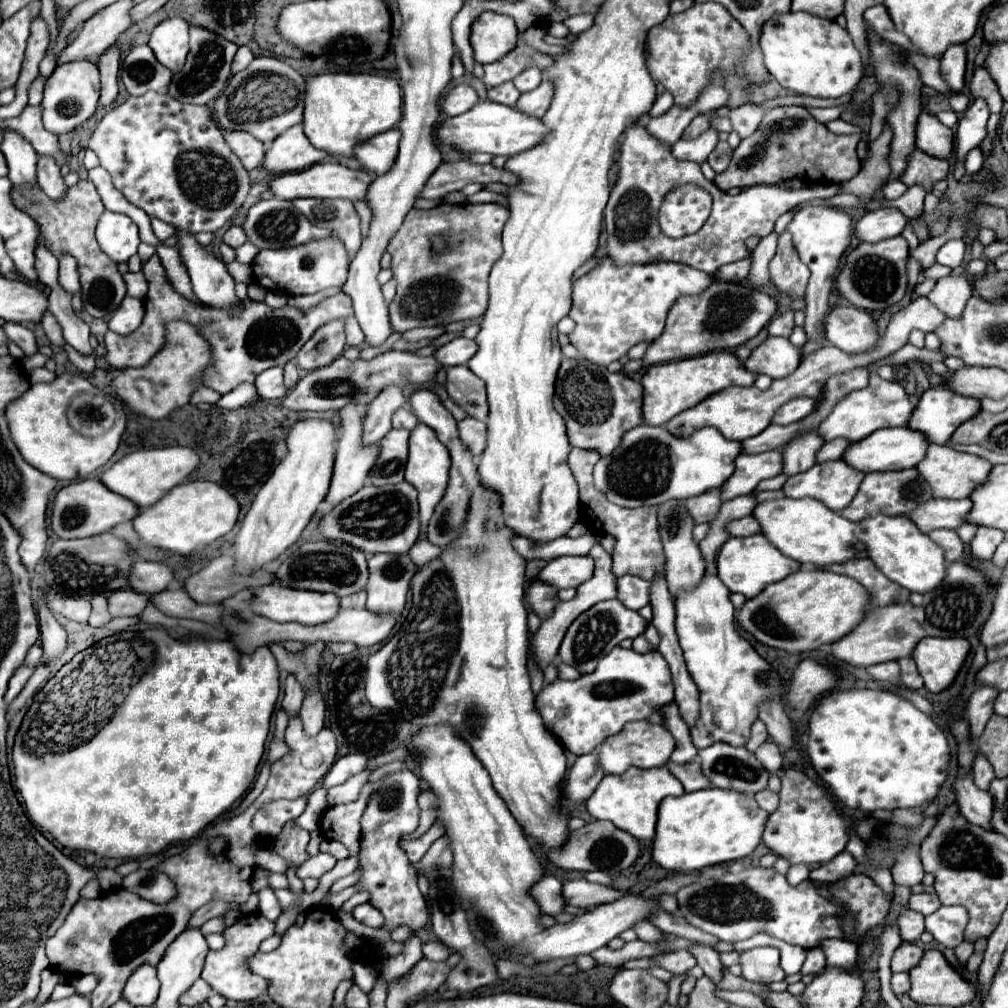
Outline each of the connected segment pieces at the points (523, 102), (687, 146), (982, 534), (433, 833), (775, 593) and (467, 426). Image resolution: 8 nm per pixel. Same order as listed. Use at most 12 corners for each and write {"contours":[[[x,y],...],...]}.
{"contours":[[[551,82],[521,94],[515,110],[541,118],[551,104]],[[709,128],[697,140],[679,140],[677,160],[703,164],[719,142]],[[979,526],[971,550],[989,560],[1003,540],[1003,532]],[[435,822],[423,836],[401,840],[403,852],[413,866],[443,836],[441,822]],[[801,568],[735,618],[765,646],[809,652],[865,618],[859,582]],[[457,422],[461,442],[479,456],[487,444],[485,424]]]}

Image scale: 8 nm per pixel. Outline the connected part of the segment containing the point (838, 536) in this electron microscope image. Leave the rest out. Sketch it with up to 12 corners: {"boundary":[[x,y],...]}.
{"boundary":[[815,498],[767,500],[761,534],[801,564],[855,556],[855,522]]}

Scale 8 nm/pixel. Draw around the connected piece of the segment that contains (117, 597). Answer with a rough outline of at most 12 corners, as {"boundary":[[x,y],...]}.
{"boundary":[[115,590],[111,616],[137,616],[149,604],[147,594]]}

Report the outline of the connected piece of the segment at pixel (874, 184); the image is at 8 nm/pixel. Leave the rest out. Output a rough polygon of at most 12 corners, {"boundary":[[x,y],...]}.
{"boundary":[[885,122],[861,172],[841,184],[843,194],[873,198],[891,174],[891,130]]}

